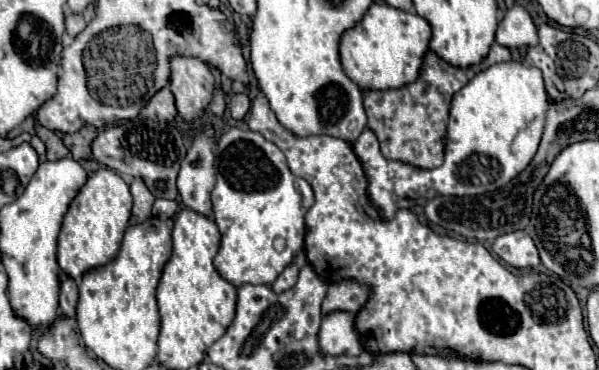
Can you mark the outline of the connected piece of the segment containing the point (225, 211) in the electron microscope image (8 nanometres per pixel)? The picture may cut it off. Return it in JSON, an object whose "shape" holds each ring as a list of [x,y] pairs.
{"shape":[[[230,128],[218,140],[214,154],[216,186],[212,190],[212,206],[214,222],[222,234],[222,244],[214,258],[214,266],[220,272],[220,276],[236,288],[240,288],[242,284],[272,284],[278,278],[278,274],[294,260],[294,254],[304,248],[304,216],[314,204],[314,192],[304,178],[290,172],[280,148],[264,136],[260,136],[258,132]]]}

